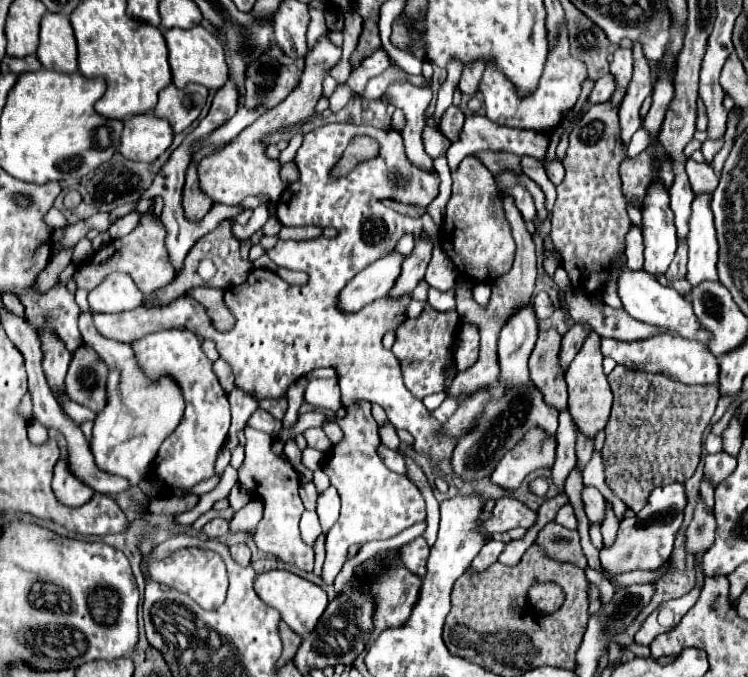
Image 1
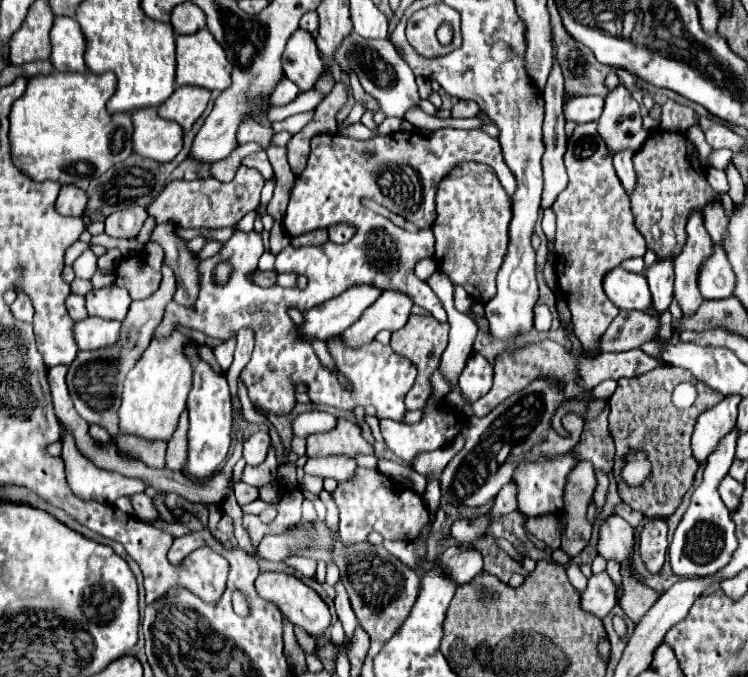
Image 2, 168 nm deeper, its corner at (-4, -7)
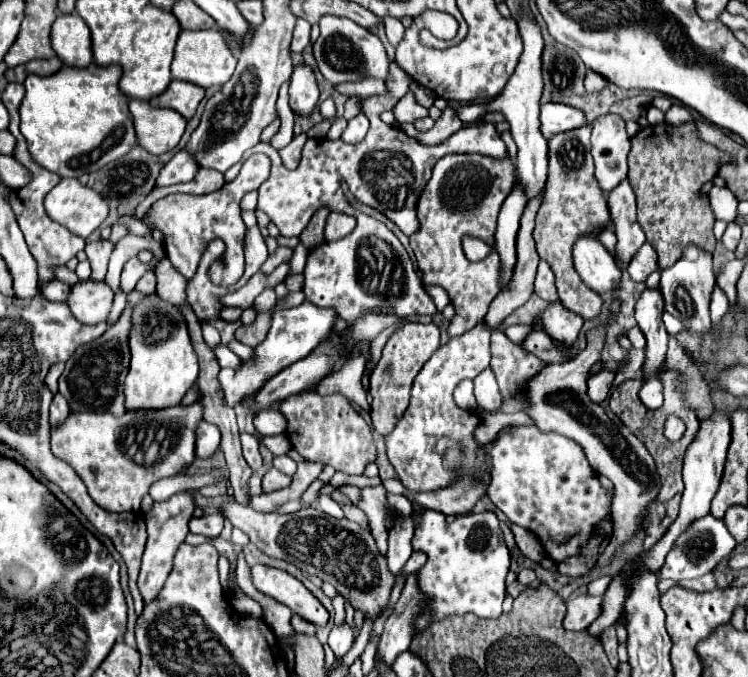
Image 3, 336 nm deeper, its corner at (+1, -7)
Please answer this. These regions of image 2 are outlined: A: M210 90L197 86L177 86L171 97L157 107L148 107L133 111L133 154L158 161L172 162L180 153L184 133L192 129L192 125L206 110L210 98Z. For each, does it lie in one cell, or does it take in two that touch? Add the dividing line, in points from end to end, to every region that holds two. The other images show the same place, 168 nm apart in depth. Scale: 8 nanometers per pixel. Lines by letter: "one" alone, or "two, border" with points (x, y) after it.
A: two, border (157, 108), (156, 111), (161, 117), (174, 121), (185, 131)

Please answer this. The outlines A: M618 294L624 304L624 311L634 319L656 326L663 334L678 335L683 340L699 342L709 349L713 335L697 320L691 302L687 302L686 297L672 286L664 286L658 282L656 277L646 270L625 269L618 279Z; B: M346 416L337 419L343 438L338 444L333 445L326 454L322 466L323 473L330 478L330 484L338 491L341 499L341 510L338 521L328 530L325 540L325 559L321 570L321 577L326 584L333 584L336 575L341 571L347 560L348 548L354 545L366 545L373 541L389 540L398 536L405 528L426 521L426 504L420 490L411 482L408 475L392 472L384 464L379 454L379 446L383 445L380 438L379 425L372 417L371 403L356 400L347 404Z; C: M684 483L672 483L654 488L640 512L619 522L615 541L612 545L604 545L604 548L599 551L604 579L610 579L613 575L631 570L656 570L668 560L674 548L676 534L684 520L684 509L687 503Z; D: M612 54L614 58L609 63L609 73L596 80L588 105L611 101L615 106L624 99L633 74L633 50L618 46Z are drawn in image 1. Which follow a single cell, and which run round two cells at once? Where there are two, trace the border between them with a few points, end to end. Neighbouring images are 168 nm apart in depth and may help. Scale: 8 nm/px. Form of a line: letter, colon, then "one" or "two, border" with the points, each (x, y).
A: one
B: one
C: one
D: two, border (609, 73), (616, 81), (616, 89), (611, 95), (611, 100)

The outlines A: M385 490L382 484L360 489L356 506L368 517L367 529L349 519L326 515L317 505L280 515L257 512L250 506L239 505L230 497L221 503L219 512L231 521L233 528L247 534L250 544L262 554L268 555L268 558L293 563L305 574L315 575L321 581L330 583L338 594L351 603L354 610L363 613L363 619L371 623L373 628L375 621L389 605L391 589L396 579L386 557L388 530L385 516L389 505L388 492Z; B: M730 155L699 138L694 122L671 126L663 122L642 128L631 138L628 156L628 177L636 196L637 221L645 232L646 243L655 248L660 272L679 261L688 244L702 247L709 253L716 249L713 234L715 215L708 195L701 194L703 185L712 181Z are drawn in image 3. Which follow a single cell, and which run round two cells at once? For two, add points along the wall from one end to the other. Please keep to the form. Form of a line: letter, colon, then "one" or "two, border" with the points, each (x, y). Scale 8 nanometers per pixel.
A: two, border (369, 527), (378, 550), (385, 555)
B: one

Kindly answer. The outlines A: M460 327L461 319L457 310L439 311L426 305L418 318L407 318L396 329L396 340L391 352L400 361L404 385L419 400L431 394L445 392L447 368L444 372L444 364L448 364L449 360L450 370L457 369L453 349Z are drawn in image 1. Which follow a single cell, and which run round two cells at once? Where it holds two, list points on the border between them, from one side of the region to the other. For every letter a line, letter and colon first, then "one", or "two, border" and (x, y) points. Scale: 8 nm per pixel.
A: one

